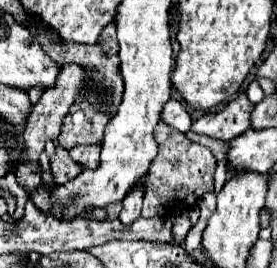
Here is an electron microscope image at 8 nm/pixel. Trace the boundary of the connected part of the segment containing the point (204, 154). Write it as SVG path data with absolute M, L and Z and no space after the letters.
M167 123L157 125L157 143L159 143L159 155L149 167L149 173L139 179L139 183L145 183L145 199L143 199L143 217L153 215L175 215L179 209L191 209L199 203L199 199L213 191L213 171L217 165L215 155L209 147L203 147L199 143L189 141L181 131L173 129Z

